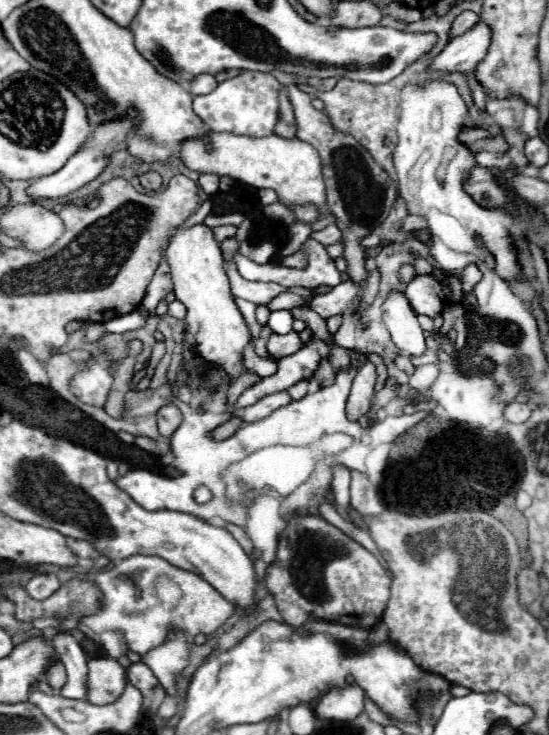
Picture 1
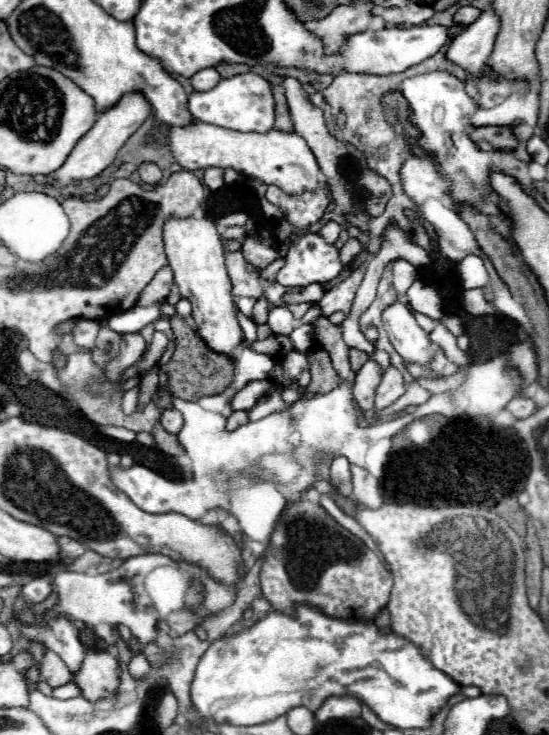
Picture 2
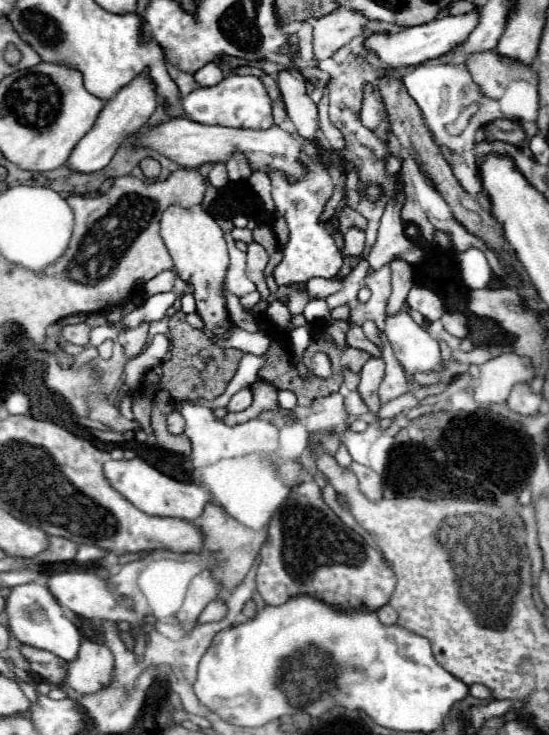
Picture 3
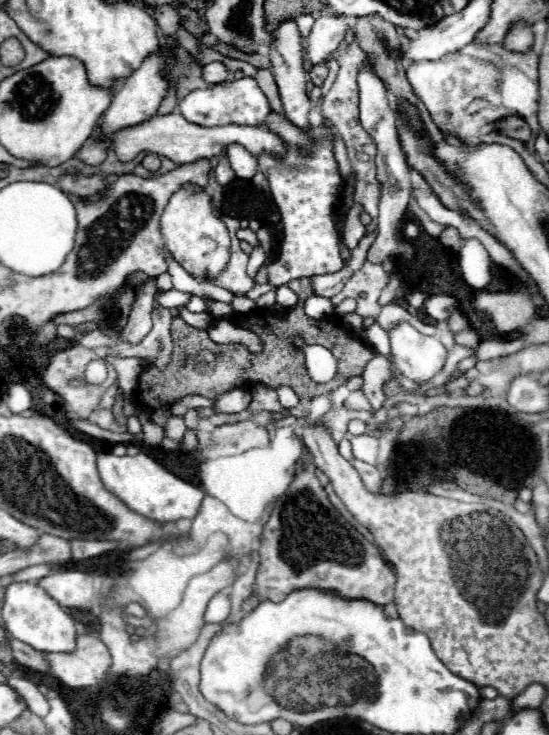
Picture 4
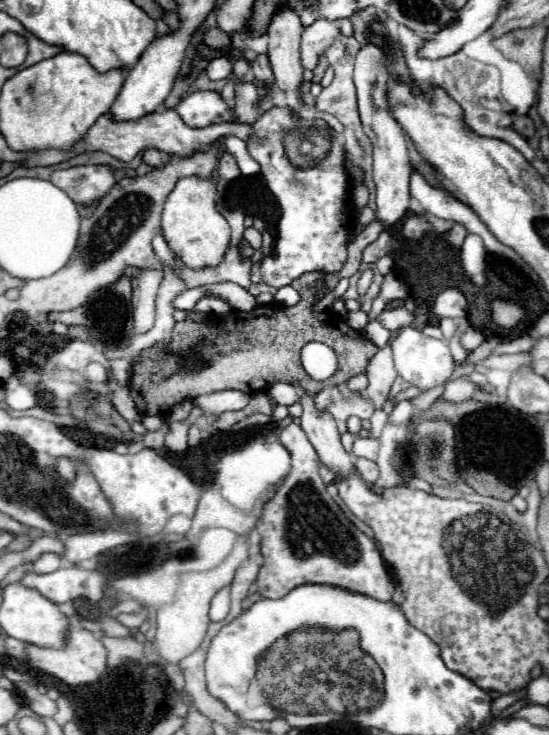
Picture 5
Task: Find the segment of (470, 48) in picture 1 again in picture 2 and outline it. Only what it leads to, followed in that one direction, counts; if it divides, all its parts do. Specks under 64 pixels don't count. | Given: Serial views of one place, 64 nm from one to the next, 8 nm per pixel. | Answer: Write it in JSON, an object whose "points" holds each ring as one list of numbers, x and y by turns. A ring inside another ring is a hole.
{"points":[[486,8,474,24,470,24,464,32,460,32,460,36,450,42,446,58,470,72,474,76,474,82,478,82,478,74,494,48,498,28,498,16]]}

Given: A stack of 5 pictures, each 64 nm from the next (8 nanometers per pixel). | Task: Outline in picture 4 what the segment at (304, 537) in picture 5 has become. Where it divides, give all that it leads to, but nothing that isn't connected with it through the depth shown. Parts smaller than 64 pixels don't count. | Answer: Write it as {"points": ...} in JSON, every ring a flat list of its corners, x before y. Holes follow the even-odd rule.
{"points":[[308,454,304,470,274,504,272,516,264,526,264,546,260,542,260,568,256,574,258,596,280,602,294,590,316,588,340,598,368,600,378,606,392,602,396,584,394,570,384,562,380,550,336,512,314,470,306,470,310,462,312,456]]}

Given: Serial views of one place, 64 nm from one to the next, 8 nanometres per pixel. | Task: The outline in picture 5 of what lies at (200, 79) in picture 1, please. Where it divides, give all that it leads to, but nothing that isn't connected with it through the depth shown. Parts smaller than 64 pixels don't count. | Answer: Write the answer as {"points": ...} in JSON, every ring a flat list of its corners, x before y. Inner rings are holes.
{"points":[[222,56,222,58,214,58,214,60,208,64,206,74,208,74,210,80,224,80,224,78,228,78,228,76,232,74,232,64,230,64,230,60,224,58,224,56]]}

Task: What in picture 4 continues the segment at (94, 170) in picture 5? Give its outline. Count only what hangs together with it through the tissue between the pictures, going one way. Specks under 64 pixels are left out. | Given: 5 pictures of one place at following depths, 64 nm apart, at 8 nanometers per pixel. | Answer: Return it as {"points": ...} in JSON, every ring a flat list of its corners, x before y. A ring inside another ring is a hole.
{"points":[[66,174,58,180,58,186,68,192,68,194,74,194,74,196,80,196,80,198,88,198,100,190,106,188,106,180,100,178,100,176,90,176,86,178,84,174]]}

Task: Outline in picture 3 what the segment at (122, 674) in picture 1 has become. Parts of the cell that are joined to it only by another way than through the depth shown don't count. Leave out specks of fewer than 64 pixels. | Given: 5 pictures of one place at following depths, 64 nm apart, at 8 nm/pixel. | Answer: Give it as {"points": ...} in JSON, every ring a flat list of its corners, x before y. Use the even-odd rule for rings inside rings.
{"points":[[82,640,78,658,74,662,66,662,66,686,76,690,78,694,96,694,110,686,112,672,114,672,114,654,104,644]]}

